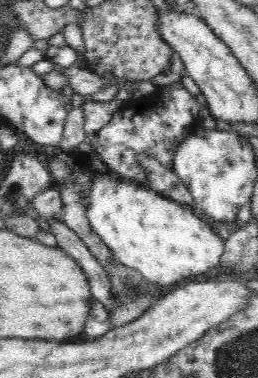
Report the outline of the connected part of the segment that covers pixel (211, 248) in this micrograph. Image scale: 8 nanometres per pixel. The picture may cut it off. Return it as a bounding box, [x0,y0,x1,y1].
[86,175,224,290]

